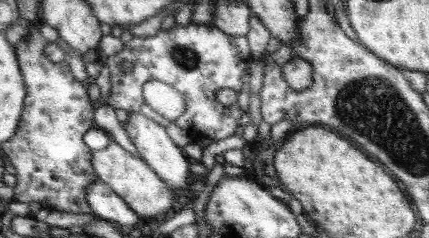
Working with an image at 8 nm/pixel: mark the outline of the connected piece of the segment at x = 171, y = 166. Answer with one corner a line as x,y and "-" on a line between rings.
131,112
124,129
135,145
135,149
139,151
139,156
154,169
154,172
159,175
165,185
172,186
174,190
187,192
185,178
189,176
189,164
187,164
183,152
179,150
179,146
175,144
174,140
171,140
166,127
151,119
151,117
143,115
143,113

